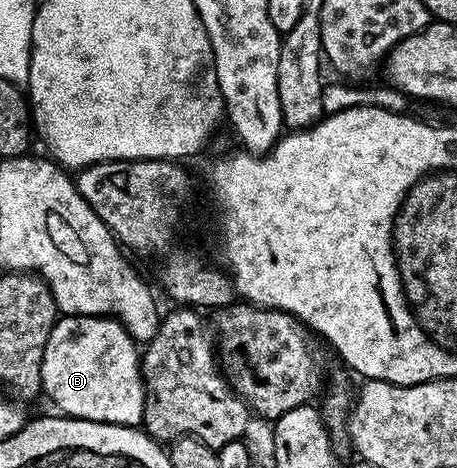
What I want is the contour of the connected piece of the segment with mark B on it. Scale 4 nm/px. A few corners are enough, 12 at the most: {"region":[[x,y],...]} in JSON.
{"region":[[111,317],[49,333],[42,394],[73,419],[142,424],[136,368],[105,346]]}

